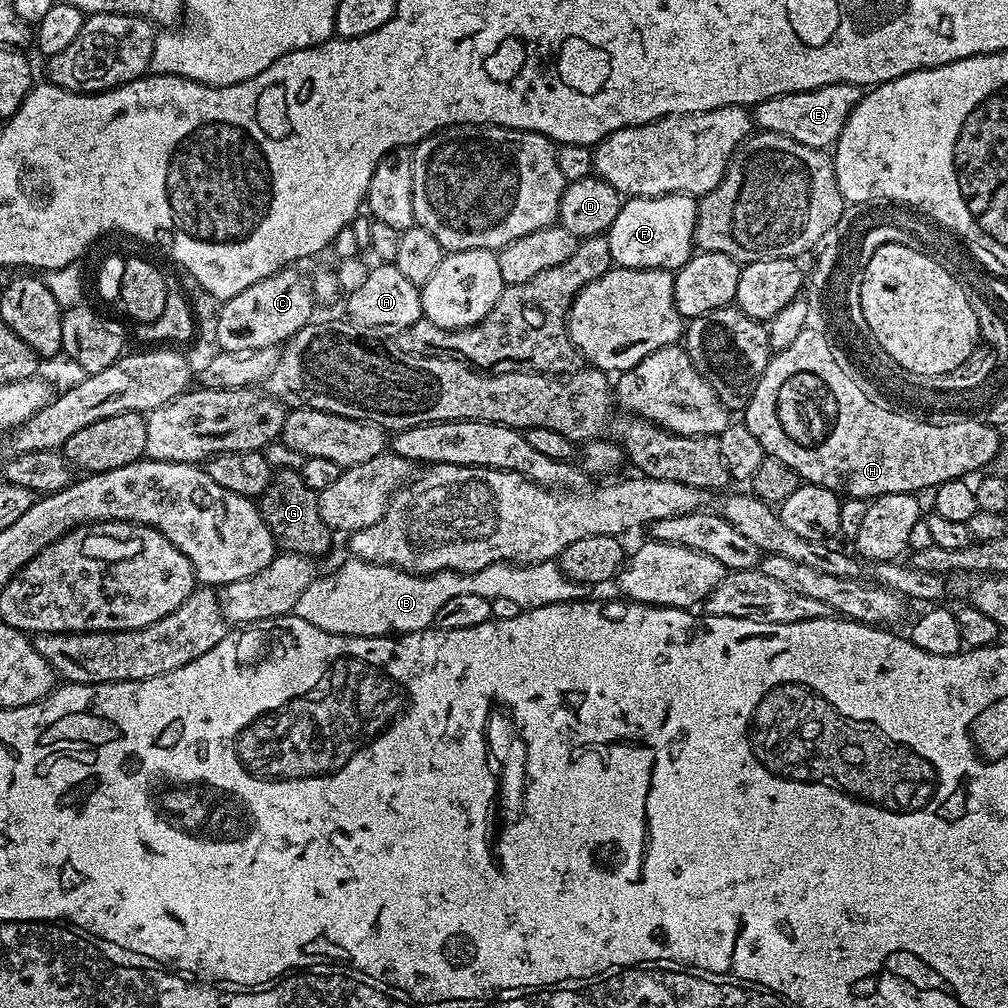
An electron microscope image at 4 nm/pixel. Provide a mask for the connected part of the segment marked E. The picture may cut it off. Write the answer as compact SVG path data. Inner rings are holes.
M831 84L805 92L788 92L755 105L754 124L757 129L794 138L794 142L802 142L802 146L828 150L842 134L861 95L862 88L858 84Z

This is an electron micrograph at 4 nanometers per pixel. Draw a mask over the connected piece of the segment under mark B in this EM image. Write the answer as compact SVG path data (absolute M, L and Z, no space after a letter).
M348 558L333 576L317 575L313 578L310 586L302 590L302 598L298 598L294 614L339 636L387 636L421 632L423 628L433 627L438 610L458 594L480 594L487 600L507 598L518 602L523 610L582 600L589 592L589 585L572 581L559 563L551 560L523 566L501 562L471 574L433 572L431 576L418 576L390 564L368 564L365 560Z

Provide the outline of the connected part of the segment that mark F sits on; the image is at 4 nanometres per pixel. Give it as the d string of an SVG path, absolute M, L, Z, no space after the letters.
M634 196L625 199L618 218L606 233L610 242L610 258L617 268L667 268L679 270L694 255L696 225L695 196Z

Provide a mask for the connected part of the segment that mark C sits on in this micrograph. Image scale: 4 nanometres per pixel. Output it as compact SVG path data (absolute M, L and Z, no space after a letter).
M281 270L270 278L262 278L262 282L254 282L254 286L246 286L242 294L234 294L234 298L223 301L222 314L218 314L218 334L215 343L223 351L258 350L259 348L276 348L292 339L298 330L302 330L313 319L312 304L314 296L306 280L296 270Z

